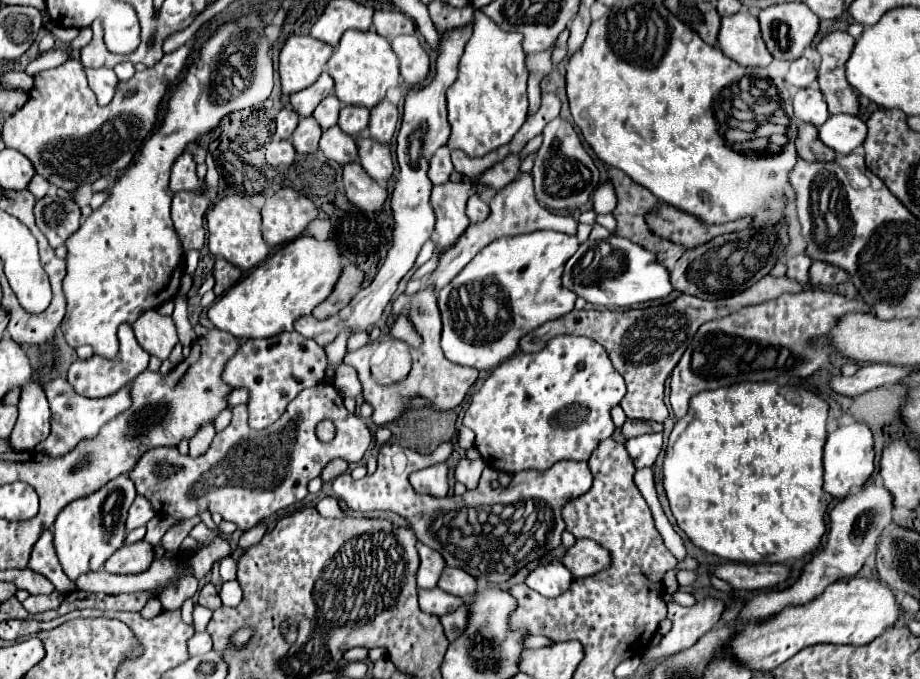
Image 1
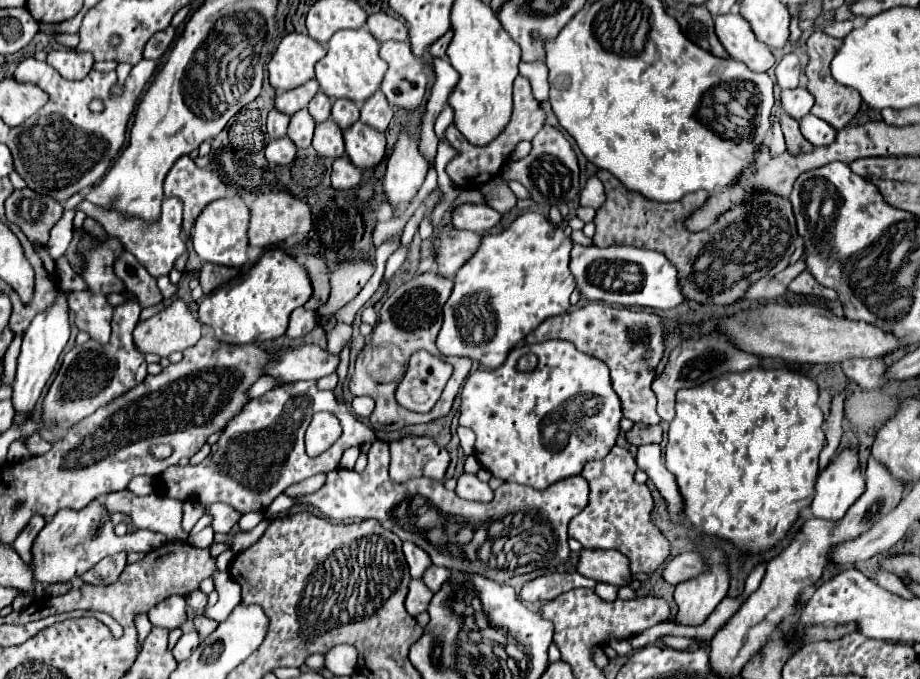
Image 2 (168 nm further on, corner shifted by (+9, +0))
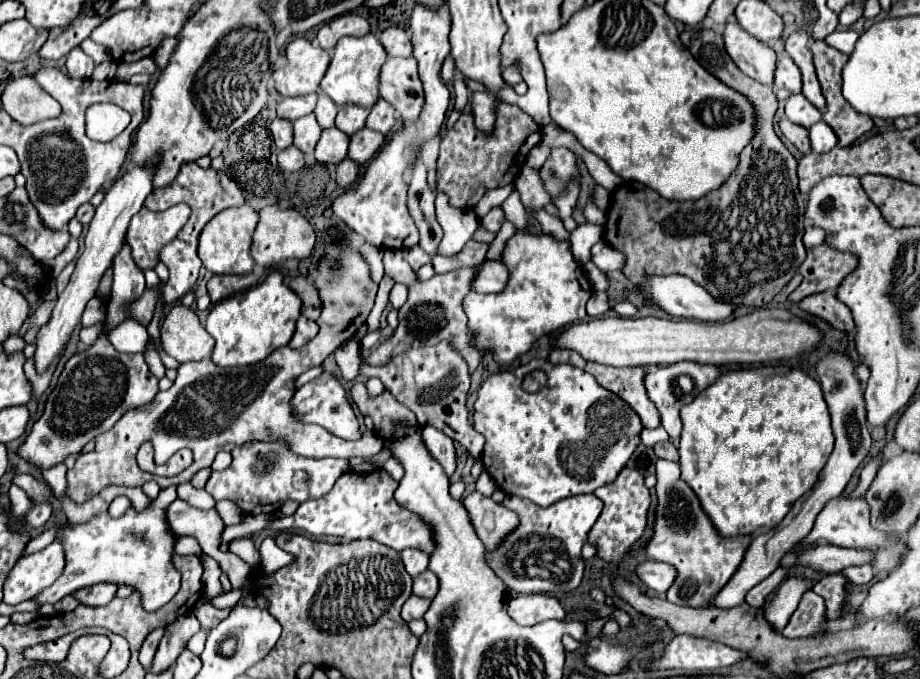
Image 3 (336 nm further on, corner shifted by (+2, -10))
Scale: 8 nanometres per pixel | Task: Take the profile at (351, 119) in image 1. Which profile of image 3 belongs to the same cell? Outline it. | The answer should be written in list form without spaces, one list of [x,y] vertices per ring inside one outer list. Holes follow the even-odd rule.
[[[343,105],[339,107],[337,119],[335,119],[335,127],[341,129],[347,135],[357,133],[359,129],[365,127],[365,119],[369,115],[367,107],[357,107],[357,105]]]

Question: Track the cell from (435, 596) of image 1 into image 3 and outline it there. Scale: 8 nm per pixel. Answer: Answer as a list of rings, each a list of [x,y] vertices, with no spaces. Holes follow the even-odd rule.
[[[411,595],[405,605],[403,605],[403,611],[401,611],[401,617],[403,621],[413,621],[413,619],[421,619],[425,615],[425,611],[429,609],[431,605],[431,599],[425,599],[425,597],[417,597],[417,595]]]

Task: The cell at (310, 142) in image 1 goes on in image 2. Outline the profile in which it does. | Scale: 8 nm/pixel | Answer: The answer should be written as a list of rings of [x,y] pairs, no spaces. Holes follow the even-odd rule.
[[[306,109],[298,111],[292,115],[290,125],[288,125],[288,137],[298,149],[306,149],[312,143],[312,133],[314,133],[314,119]]]

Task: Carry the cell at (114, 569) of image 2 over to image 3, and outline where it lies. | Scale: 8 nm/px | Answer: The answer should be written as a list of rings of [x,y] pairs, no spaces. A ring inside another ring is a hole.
[[[99,583],[99,585],[93,585],[93,587],[79,589],[77,593],[73,593],[73,597],[79,603],[83,603],[83,605],[99,607],[99,605],[107,605],[115,597],[115,591],[117,591],[117,585],[113,585],[113,583]]]

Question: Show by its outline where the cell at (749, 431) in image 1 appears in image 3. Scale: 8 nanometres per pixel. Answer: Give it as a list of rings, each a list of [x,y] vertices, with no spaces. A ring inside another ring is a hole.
[[[787,365],[739,369],[719,375],[713,385],[681,409],[681,421],[681,477],[697,493],[705,513],[725,537],[753,535],[761,527],[777,527],[793,503],[815,485],[835,443],[821,385],[805,371]]]

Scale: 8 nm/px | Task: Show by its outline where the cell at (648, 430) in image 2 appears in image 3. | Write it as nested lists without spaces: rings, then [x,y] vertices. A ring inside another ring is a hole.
[[[671,441],[657,443],[657,445],[655,445],[655,455],[657,455],[659,459],[667,459],[667,461],[679,461],[677,447],[675,447]]]

